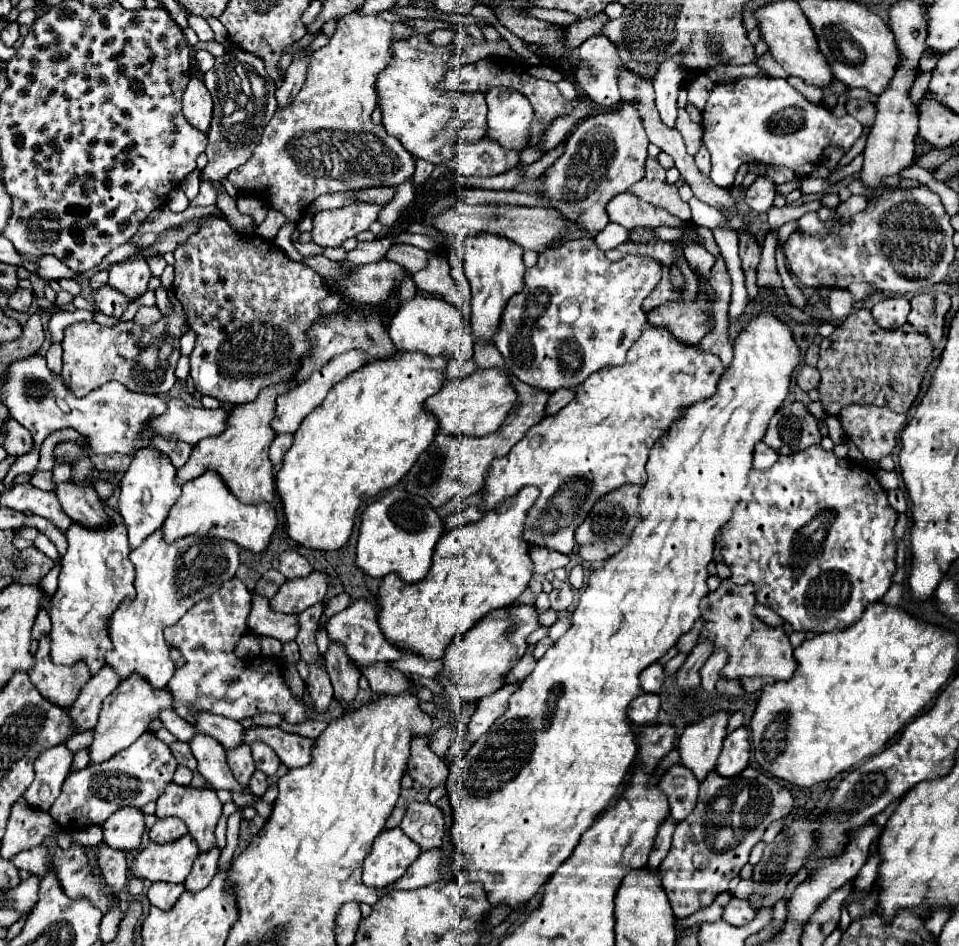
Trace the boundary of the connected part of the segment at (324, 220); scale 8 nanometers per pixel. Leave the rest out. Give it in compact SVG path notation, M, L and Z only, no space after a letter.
M350 204L348 208L318 212L310 232L312 242L322 248L338 248L344 240L368 230L380 210L382 208L376 208L374 204Z

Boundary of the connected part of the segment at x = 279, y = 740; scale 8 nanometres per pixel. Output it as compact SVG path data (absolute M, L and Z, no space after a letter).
M264 726L246 730L246 744L252 744L256 740L266 740L288 768L306 766L312 760L310 756L314 746L312 738L304 738L298 734L288 734L280 728L264 728Z

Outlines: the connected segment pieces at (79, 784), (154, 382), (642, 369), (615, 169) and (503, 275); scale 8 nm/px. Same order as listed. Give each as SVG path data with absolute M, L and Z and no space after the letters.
M144 732L132 746L120 750L112 760L72 772L62 786L62 794L50 808L50 816L66 832L78 832L96 824L102 826L116 810L124 806L142 808L144 804L158 800L164 788L172 782L176 768L178 762L170 748L152 732Z
M168 292L170 302L174 304L174 312L170 316L162 316L160 322L144 328L130 322L122 322L118 326L106 328L98 322L76 322L64 328L64 368L62 380L66 388L74 396L84 396L102 384L116 380L124 384L130 392L144 392L144 394L166 394L176 382L174 370L180 358L180 336L182 326L186 324L186 314L180 302Z
M644 326L644 332L636 344L628 350L628 358L622 366L608 366L600 372L588 376L588 380L576 390L576 396L568 406L564 406L556 416L546 416L534 424L526 436L502 458L496 458L486 474L482 486L482 512L494 510L502 500L516 496L524 486L536 486L540 490L538 500L528 510L524 520L524 540L532 546L542 546L556 550L560 554L570 554L574 548L574 532L588 516L594 502L622 484L644 484L646 462L654 444L668 432L668 428L680 420L682 412L710 396L716 394L720 376L724 374L722 362L714 354L702 354L694 346L674 342L670 332L654 330Z
M622 102L616 112L594 114L582 120L568 136L564 154L540 176L542 190L538 196L550 200L550 208L556 208L568 222L570 230L548 248L562 246L568 240L580 238L584 232L596 236L610 222L606 204L620 192L626 192L634 182L644 178L648 158L648 136L642 128L642 120L634 104Z
M472 236L466 238L462 246L454 246L456 254L461 258L463 269L472 288L472 312L470 312L470 332L474 340L492 342L494 332L498 330L502 310L506 302L524 288L524 250L510 240L500 240L498 236Z

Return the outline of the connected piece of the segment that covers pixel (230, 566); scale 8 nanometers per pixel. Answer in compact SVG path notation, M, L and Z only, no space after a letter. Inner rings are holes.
M158 530L156 534L148 536L142 546L130 552L130 560L136 568L136 598L132 604L128 604L128 608L124 608L124 612L116 612L116 616L112 616L110 632L114 650L104 656L106 666L110 666L120 680L138 674L154 690L166 688L168 680L176 672L176 666L170 658L170 644L164 638L164 628L174 626L192 608L192 604L212 596L212 592L216 592L236 574L240 566L236 544L212 538L210 544L204 544L204 554L186 554L186 550L198 542L208 540L188 536L172 544L164 544L162 532Z

